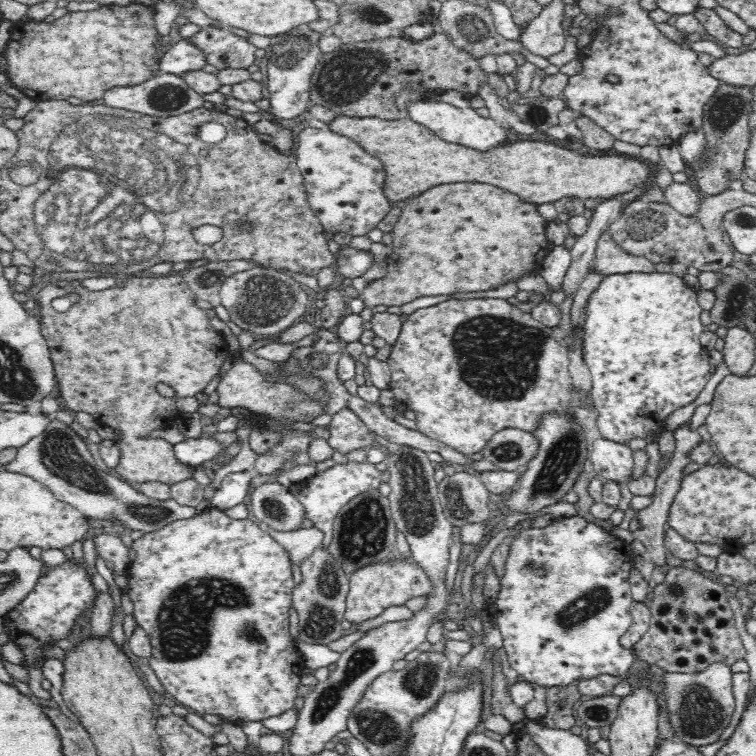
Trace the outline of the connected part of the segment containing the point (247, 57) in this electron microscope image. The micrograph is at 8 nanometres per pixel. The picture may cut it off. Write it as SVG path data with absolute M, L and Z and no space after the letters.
M214 25L202 27L200 32L191 37L186 36L186 39L205 52L207 63L216 66L218 70L248 69L256 58L257 46L248 38L236 36L234 31Z

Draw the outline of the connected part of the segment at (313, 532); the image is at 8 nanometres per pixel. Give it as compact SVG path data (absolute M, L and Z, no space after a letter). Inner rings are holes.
M260 523L260 527L278 544L281 544L289 553L292 562L299 566L302 566L304 560L308 560L308 556L312 556L322 544L322 540L324 540L324 533L319 528L300 528L298 530L280 532L270 528L266 523Z

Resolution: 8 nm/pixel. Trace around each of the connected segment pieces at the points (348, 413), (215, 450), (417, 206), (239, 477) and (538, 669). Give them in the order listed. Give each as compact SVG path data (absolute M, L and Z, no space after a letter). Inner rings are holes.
M351 406L342 408L333 416L328 443L332 449L346 456L347 453L367 448L380 447L376 442L376 434L368 430L365 420Z
M214 437L189 438L174 445L174 453L179 462L186 466L207 465L224 453L223 445Z
M466 181L429 188L401 208L400 219L391 231L392 253L386 258L387 274L370 282L359 298L370 309L380 304L401 307L420 296L490 290L507 282L517 282L527 272L538 272L555 244L546 236L548 222L538 213L537 207L510 191L484 182Z
M246 471L227 474L220 488L212 496L211 507L225 511L238 504L243 504L250 492L252 478L254 476Z
M578 516L562 517L553 519L550 525L544 528L530 527L516 535L509 545L509 556L505 561L505 571L500 574L501 589L497 601L491 601L486 608L485 615L492 616L494 622L498 625L503 636L503 647L506 651L510 669L524 676L528 682L534 682L538 686L560 687L566 686L574 681L580 681L580 678L588 680L596 678L602 674L612 676L622 676L628 673L628 668L636 659L632 649L624 648L621 644L621 636L630 628L633 618L631 615L631 606L633 605L633 596L631 595L631 586L629 583L630 571L634 569L634 559L631 550L624 541L616 538L612 533L602 529L595 523L588 522L584 518L578 520Z

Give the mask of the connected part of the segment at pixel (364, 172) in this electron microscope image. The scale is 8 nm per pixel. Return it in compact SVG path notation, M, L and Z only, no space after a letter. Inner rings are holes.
M304 127L304 129L299 133L299 142L298 148L294 151L295 160L298 165L298 169L302 172L304 186L307 192L307 201L310 205L310 209L314 211L315 216L319 219L319 222L322 224L322 227L325 229L325 232L344 232L344 234L350 234L350 236L360 236L366 235L368 231L371 231L374 228L378 228L378 224L384 220L384 216L390 212L392 209L392 202L386 198L386 195L383 193L383 186L385 183L386 173L385 166L376 158L373 154L368 154L357 142L354 142L353 139L348 137L343 137L338 133L335 133L333 130L328 128L313 128L313 127Z

